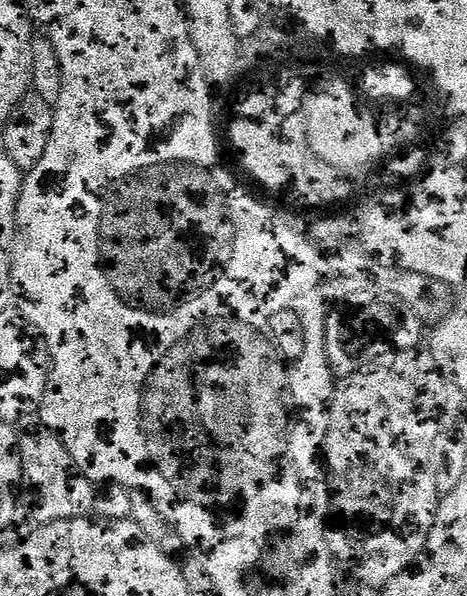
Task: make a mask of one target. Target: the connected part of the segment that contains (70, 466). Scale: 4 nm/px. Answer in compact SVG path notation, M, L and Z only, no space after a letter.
M34 422L20 429L17 452L21 455L21 479L33 495L33 516L38 525L63 522L93 512L97 497L93 481L78 470L71 454L67 454L67 446L63 446L61 439L46 424Z

